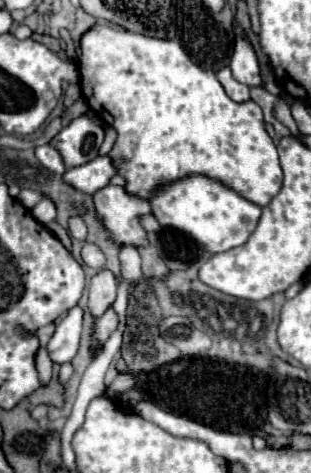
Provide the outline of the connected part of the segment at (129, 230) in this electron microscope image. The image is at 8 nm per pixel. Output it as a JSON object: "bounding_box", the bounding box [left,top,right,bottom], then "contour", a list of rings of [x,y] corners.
{"bounding_box":[94,185,150,245],"contour":[[[108,185],[94,193],[94,203],[106,229],[120,245],[146,245],[146,231],[140,225],[140,215],[150,213],[146,199],[128,193],[124,187]]]}

